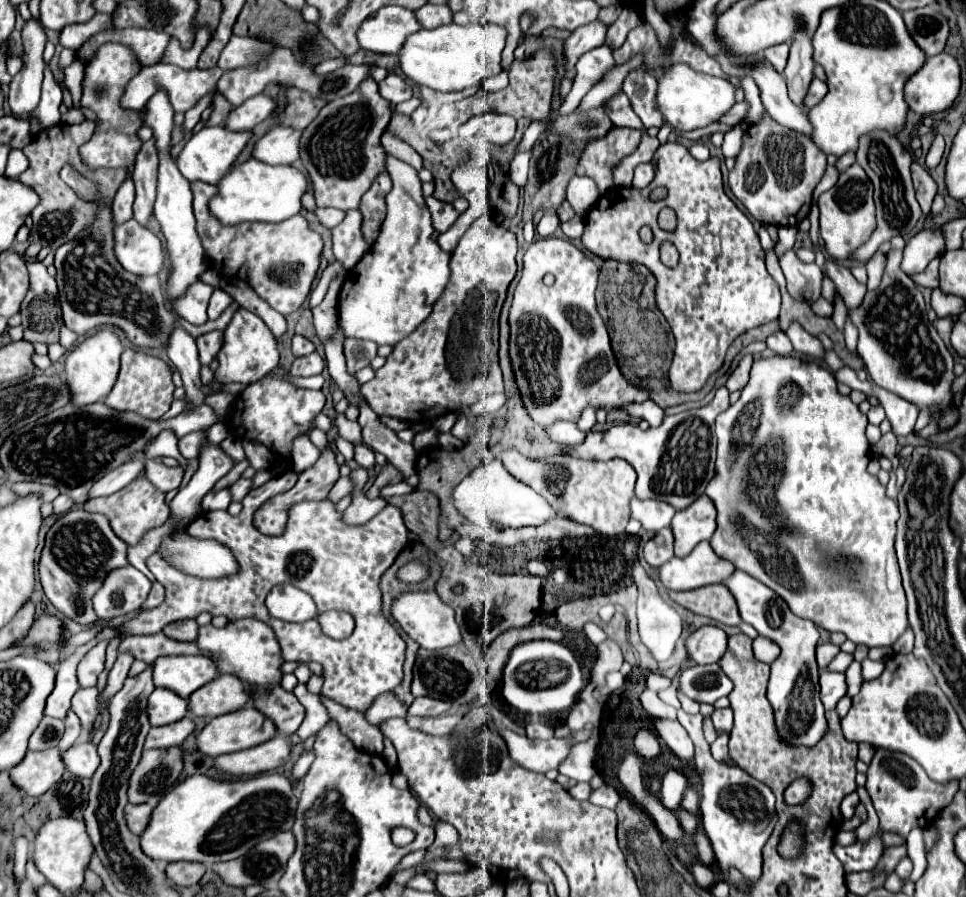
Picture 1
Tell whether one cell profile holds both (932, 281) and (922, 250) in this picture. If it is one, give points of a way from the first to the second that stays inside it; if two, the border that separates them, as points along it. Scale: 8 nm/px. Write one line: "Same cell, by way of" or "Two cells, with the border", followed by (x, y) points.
Two cells, with the border (909, 276), (924, 272), (932, 260), (936, 258), (941, 258)

